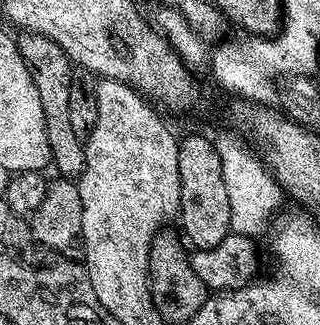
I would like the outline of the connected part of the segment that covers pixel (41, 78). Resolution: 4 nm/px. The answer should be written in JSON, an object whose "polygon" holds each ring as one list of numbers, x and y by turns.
{"polygon":[[21,33,16,38,16,46,34,80,34,88,38,88,38,100,42,100,42,116,46,116,46,136,52,153,51,165,54,170,56,166,57,175,79,179,84,171,84,142,74,136,74,128,70,124,70,80,74,64,54,40,41,34]]}

